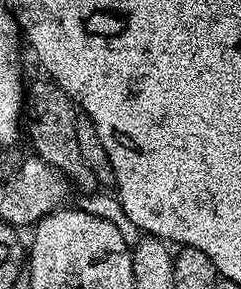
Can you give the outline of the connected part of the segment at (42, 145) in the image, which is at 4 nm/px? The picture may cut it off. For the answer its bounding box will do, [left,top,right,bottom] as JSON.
[24,77,99,191]

